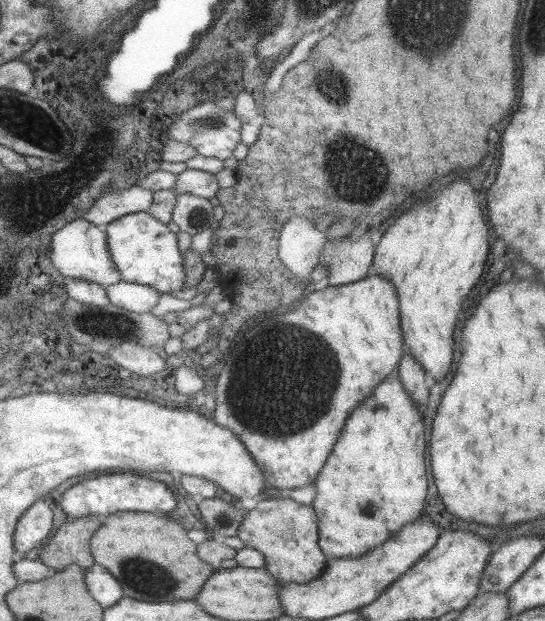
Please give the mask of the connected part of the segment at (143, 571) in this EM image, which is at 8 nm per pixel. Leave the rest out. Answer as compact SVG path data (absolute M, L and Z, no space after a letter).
M116 512L104 517L104 524L94 534L91 548L97 564L108 569L122 584L126 596L143 602L173 602L176 600L195 600L206 581L215 574L216 570L199 556L196 542L192 542L186 534L186 528L168 518L158 518L150 512Z

